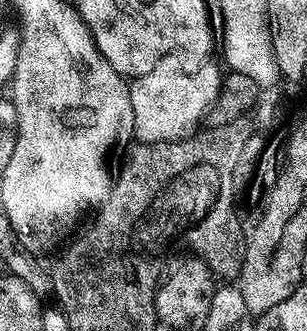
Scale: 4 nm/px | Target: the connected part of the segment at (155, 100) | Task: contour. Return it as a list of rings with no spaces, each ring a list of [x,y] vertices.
[[[168,60],[155,63],[147,75],[139,75],[128,82],[131,111],[133,112],[132,136],[143,143],[163,143],[164,141],[181,141],[185,137],[192,137],[198,132],[204,122],[205,113],[216,99],[221,89],[222,74],[213,69],[197,69],[194,73],[184,73],[181,69],[169,65]]]

